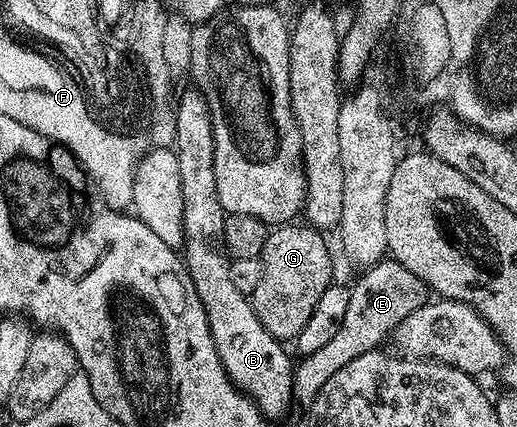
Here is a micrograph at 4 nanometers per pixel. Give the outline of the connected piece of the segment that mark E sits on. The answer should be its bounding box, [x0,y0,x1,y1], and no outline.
[293,259,427,403]

